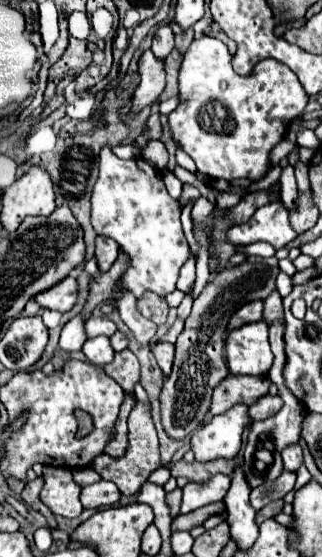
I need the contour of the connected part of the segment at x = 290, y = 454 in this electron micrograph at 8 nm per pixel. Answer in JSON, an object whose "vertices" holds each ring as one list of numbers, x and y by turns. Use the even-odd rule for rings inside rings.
{"vertices":[[298,443,284,447,282,449,282,461,284,461,284,469,298,471,298,467,302,463,302,447]]}

